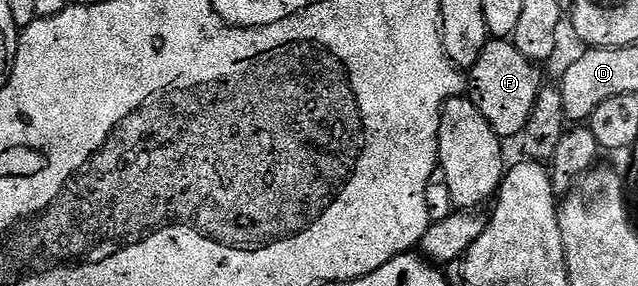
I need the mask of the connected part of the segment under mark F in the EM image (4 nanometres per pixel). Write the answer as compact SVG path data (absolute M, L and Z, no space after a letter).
M488 39L485 50L481 50L481 58L469 70L467 92L469 99L485 114L485 122L493 126L500 138L507 136L522 137L525 122L529 122L529 114L533 114L533 102L537 102L539 93L545 87L540 65L533 64L510 39Z

